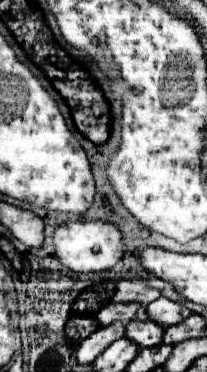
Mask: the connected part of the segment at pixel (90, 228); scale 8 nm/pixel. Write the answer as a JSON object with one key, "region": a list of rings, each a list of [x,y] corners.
{"region":[[[65,222],[55,228],[53,232],[53,244],[55,244],[55,258],[71,268],[73,272],[103,272],[113,268],[119,258],[123,256],[123,244],[121,244],[121,232],[117,226],[107,224],[107,222]]]}

